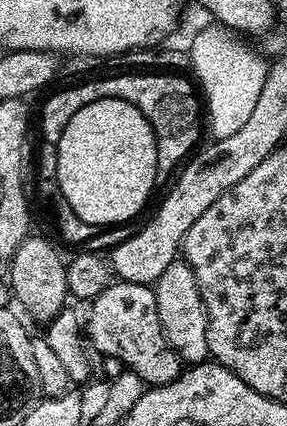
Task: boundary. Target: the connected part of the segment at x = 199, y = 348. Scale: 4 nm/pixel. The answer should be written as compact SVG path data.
M183 259L172 261L170 267L166 267L166 271L162 271L160 278L154 282L154 288L158 303L158 319L162 323L164 338L170 348L180 356L181 362L189 366L201 365L203 361L209 360L210 354L206 343L208 316L202 303L196 276L187 261Z

